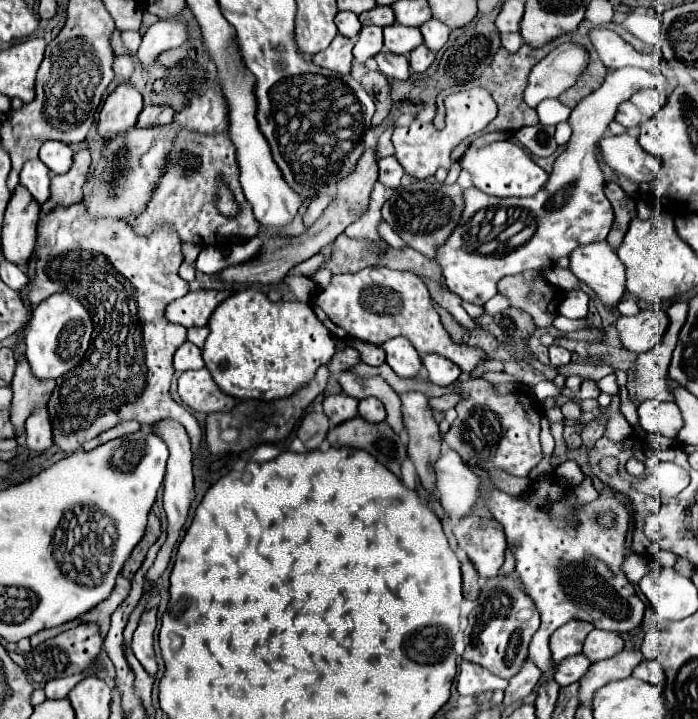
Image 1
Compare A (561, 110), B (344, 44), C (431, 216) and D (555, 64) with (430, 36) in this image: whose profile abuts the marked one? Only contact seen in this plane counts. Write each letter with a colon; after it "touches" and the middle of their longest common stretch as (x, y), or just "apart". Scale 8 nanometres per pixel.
A: apart
B: apart
C: apart
D: apart

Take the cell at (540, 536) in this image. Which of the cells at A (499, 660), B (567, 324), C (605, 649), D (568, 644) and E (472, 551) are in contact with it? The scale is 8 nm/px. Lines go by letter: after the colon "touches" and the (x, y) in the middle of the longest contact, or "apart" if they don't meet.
A: touches (535, 608)
B: apart
C: touches (609, 630)
D: touches (549, 640)
E: touches (502, 529)

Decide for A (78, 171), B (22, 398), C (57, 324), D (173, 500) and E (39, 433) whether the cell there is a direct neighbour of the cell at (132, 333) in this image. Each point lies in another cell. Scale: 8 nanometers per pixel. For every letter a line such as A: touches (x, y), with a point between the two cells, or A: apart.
A: touches (62, 205)
B: touches (52, 392)
C: touches (90, 317)
D: touches (181, 428)
E: touches (50, 424)

